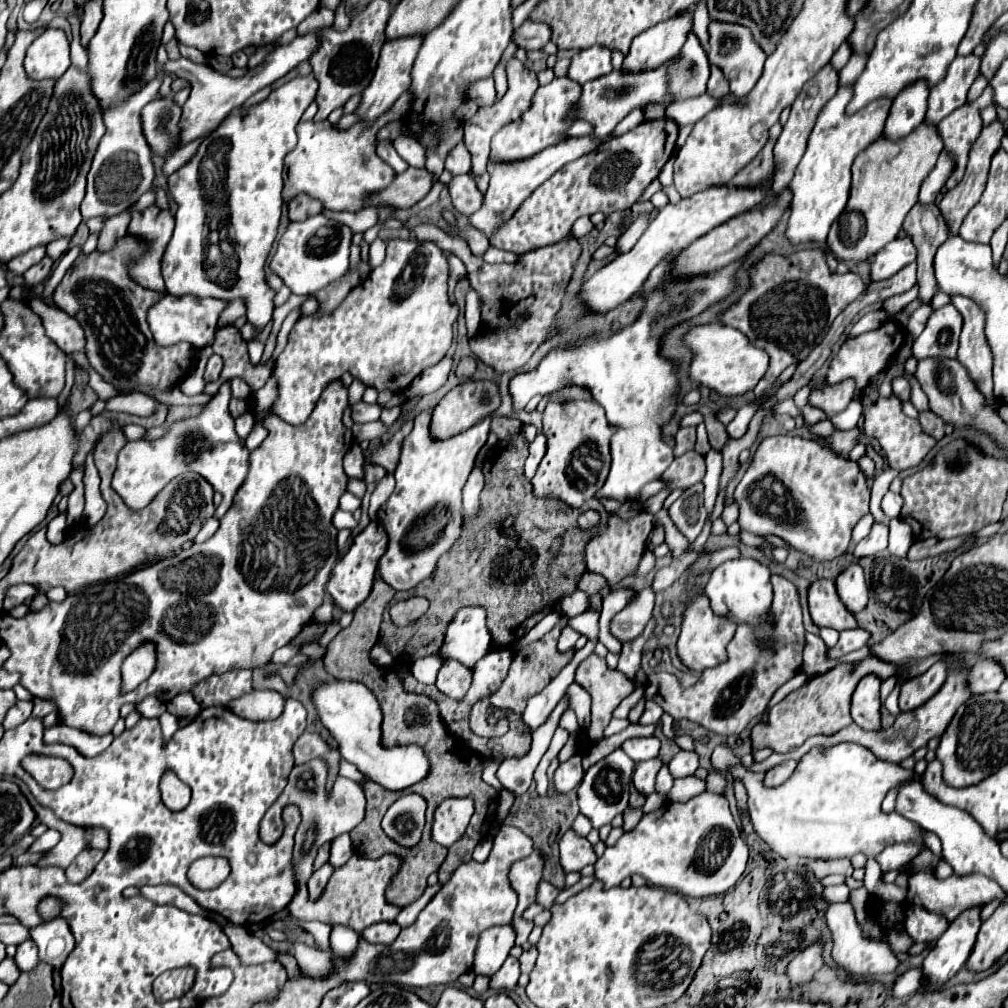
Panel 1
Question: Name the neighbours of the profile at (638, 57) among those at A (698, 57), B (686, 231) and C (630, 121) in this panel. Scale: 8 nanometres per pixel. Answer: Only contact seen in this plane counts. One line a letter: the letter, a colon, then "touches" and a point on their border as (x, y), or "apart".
A: touches (681, 46)
B: apart
C: apart

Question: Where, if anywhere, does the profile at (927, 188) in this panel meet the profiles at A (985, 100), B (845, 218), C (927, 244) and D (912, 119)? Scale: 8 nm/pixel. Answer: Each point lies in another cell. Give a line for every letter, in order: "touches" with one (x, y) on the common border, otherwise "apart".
A: touches (952, 167)
B: touches (928, 174)
C: touches (925, 203)
D: apart

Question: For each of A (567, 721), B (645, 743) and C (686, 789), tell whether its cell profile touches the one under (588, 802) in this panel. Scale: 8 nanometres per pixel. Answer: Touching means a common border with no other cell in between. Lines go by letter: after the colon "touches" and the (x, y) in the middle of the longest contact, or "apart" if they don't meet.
A: apart
B: touches (627, 755)
C: apart

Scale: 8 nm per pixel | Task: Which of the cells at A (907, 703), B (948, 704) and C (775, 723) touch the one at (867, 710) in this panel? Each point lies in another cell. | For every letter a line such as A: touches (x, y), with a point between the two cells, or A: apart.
A: apart
B: touches (864, 727)
C: touches (852, 693)

